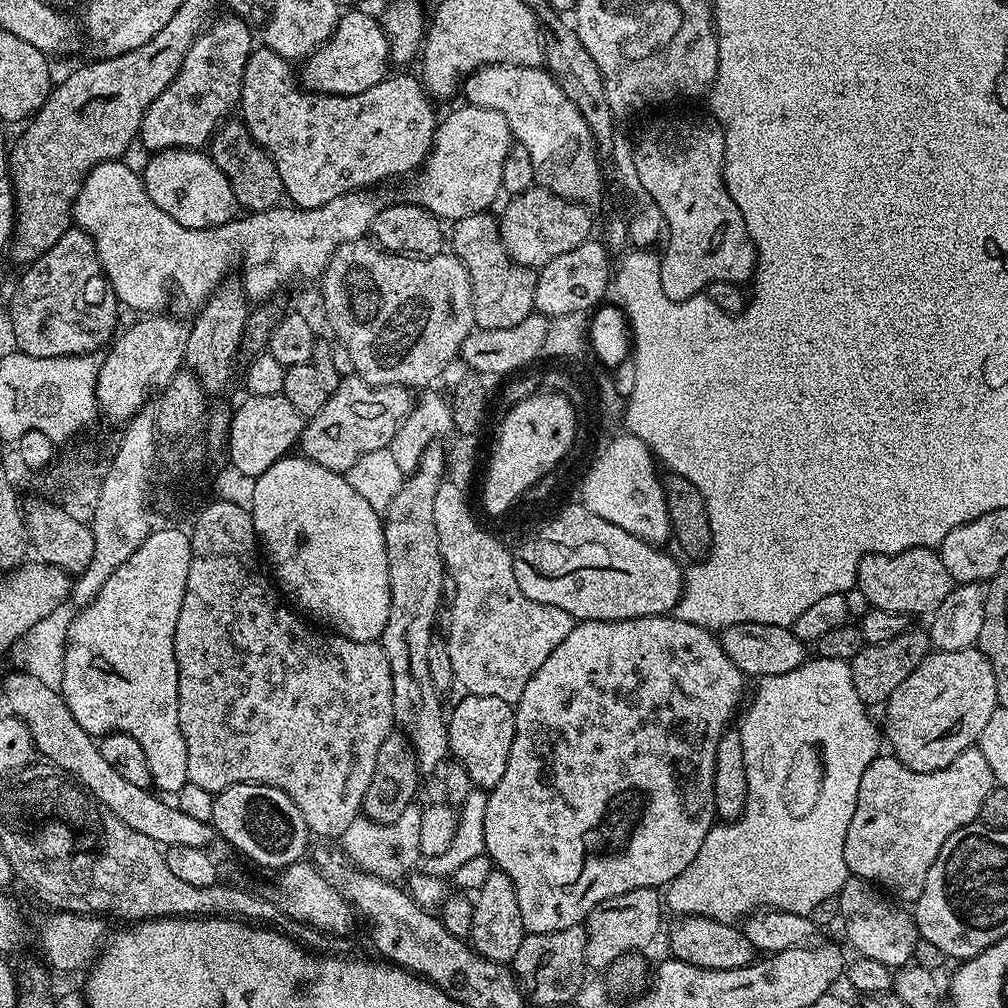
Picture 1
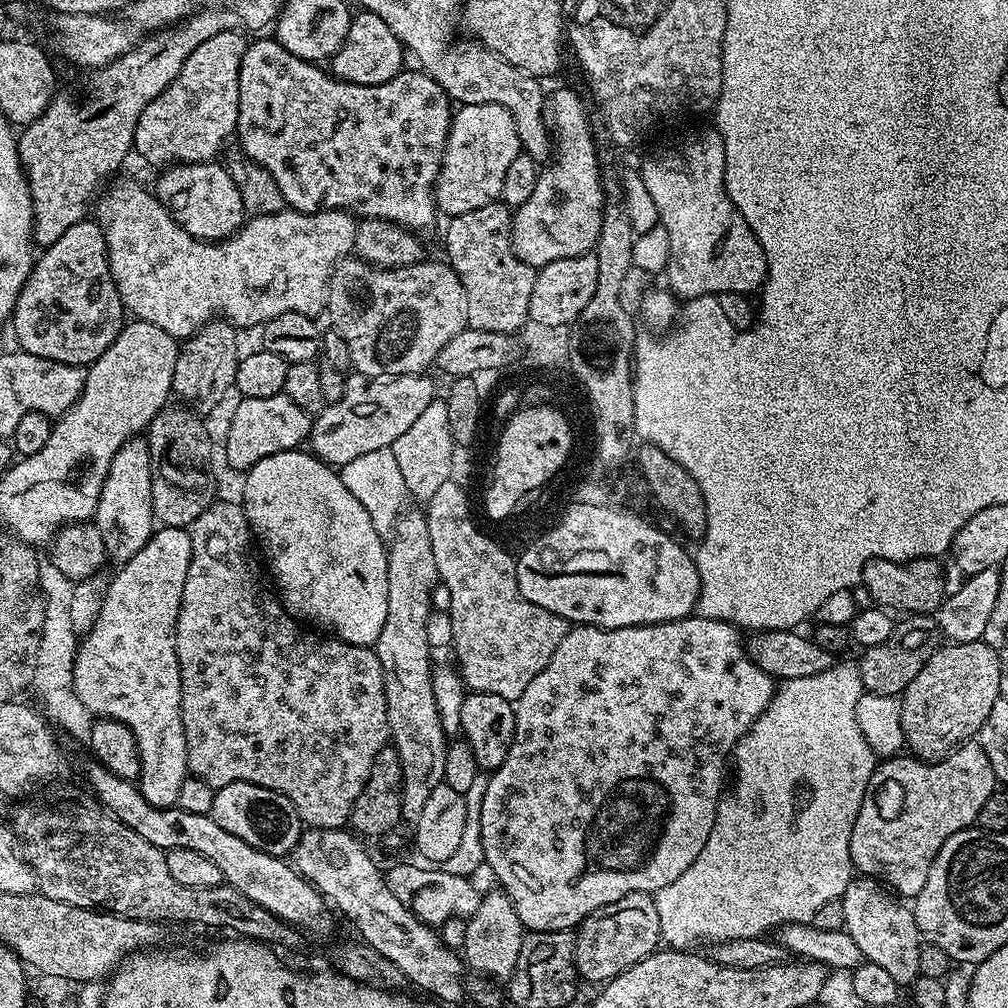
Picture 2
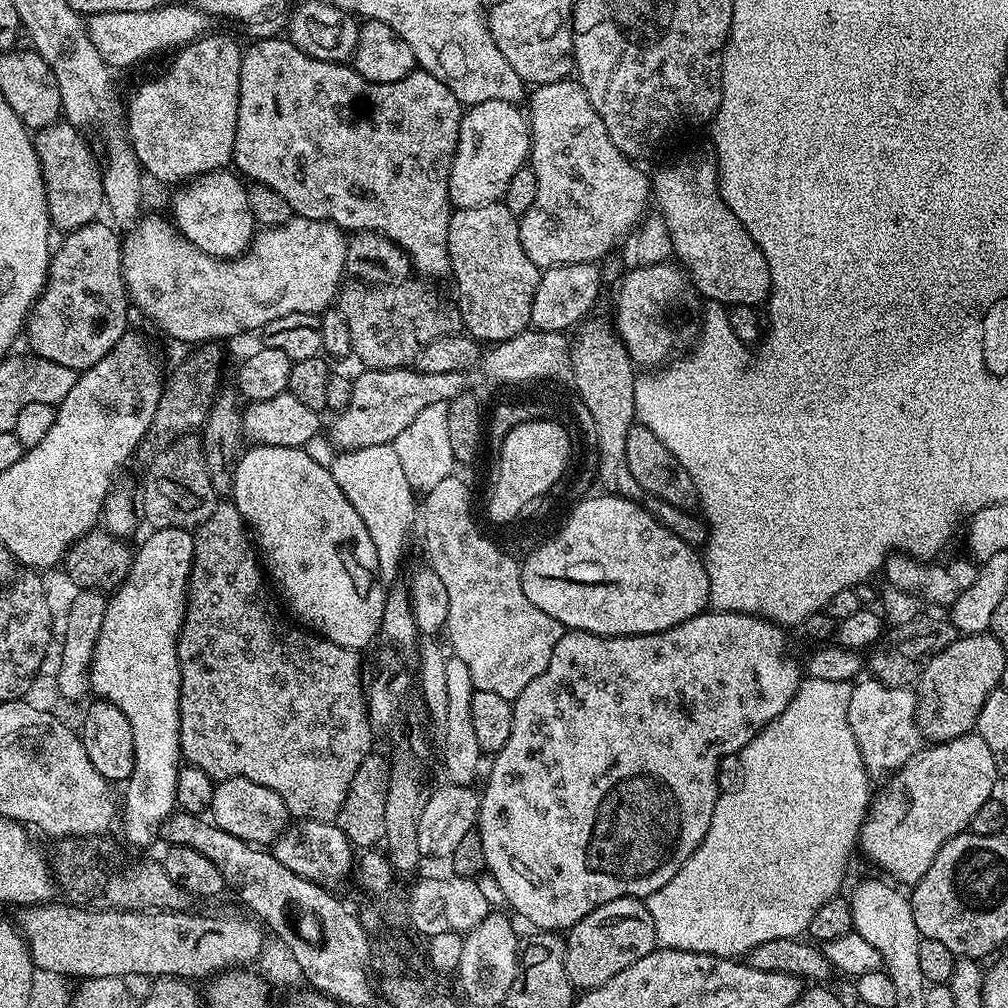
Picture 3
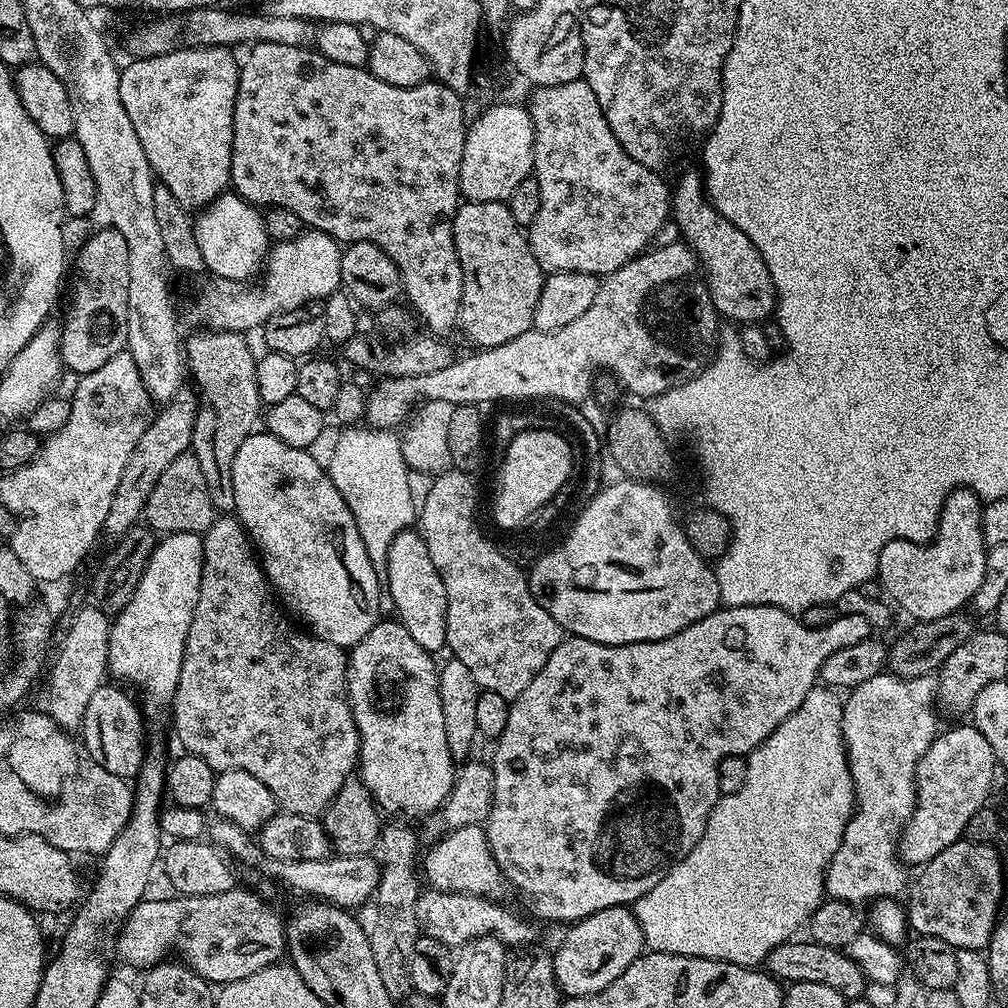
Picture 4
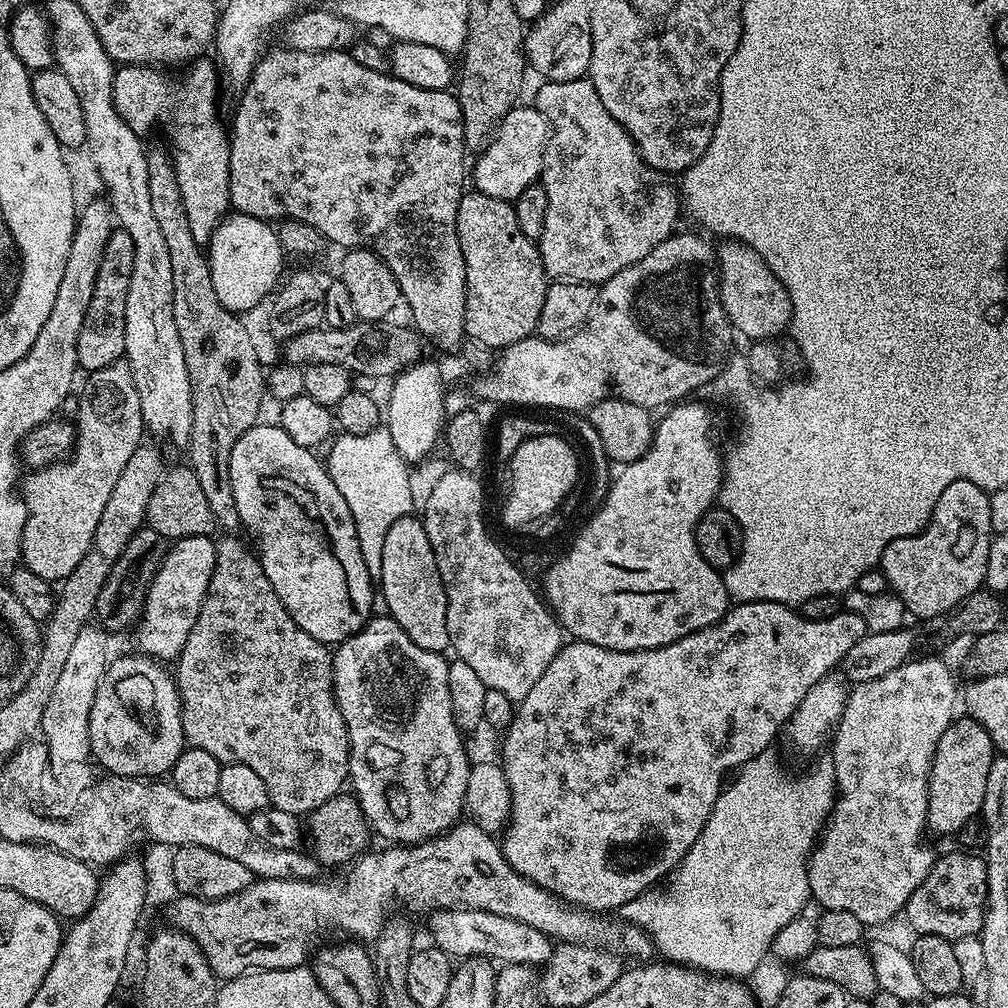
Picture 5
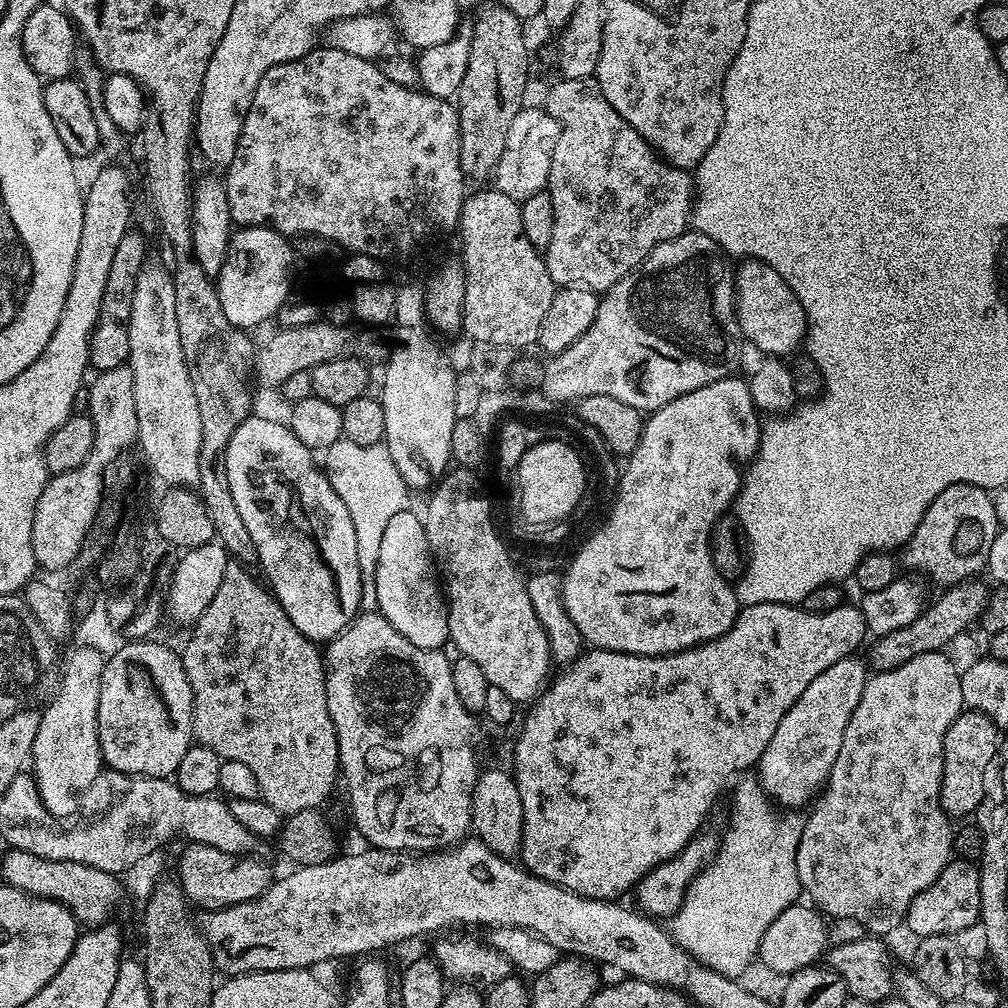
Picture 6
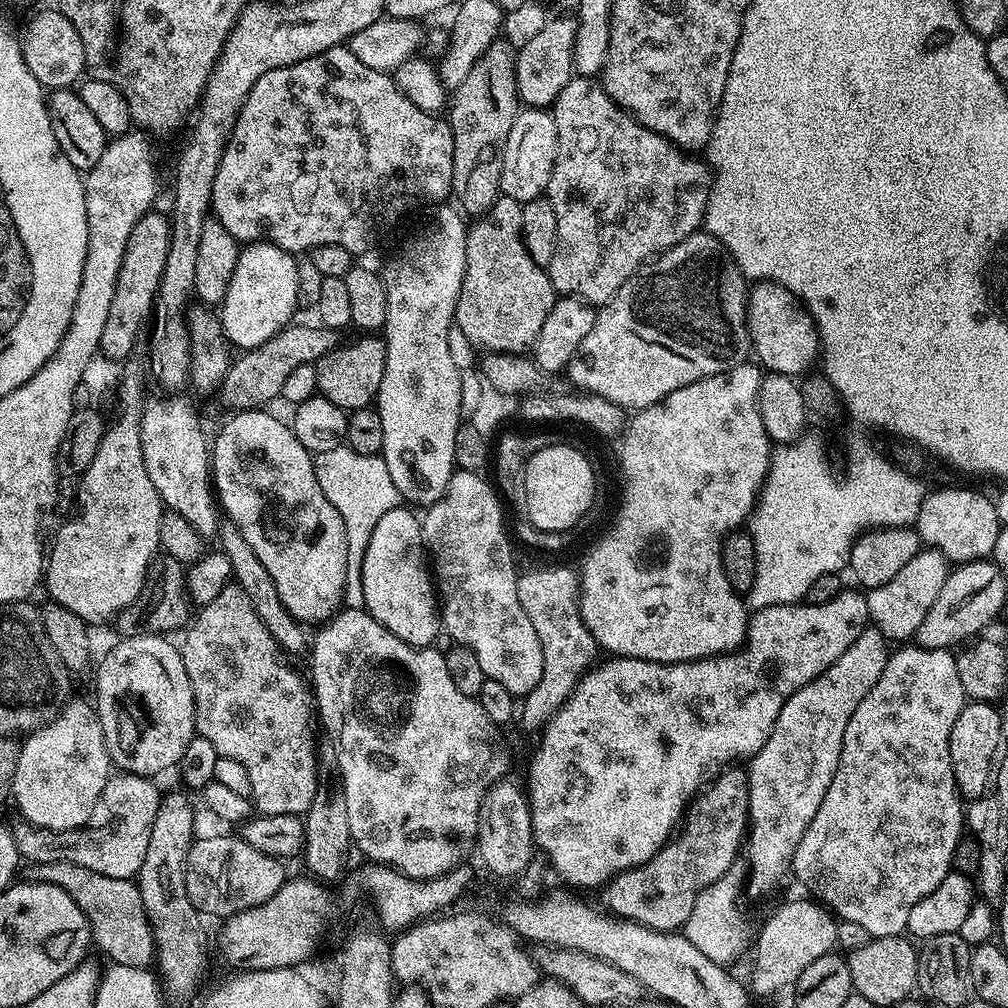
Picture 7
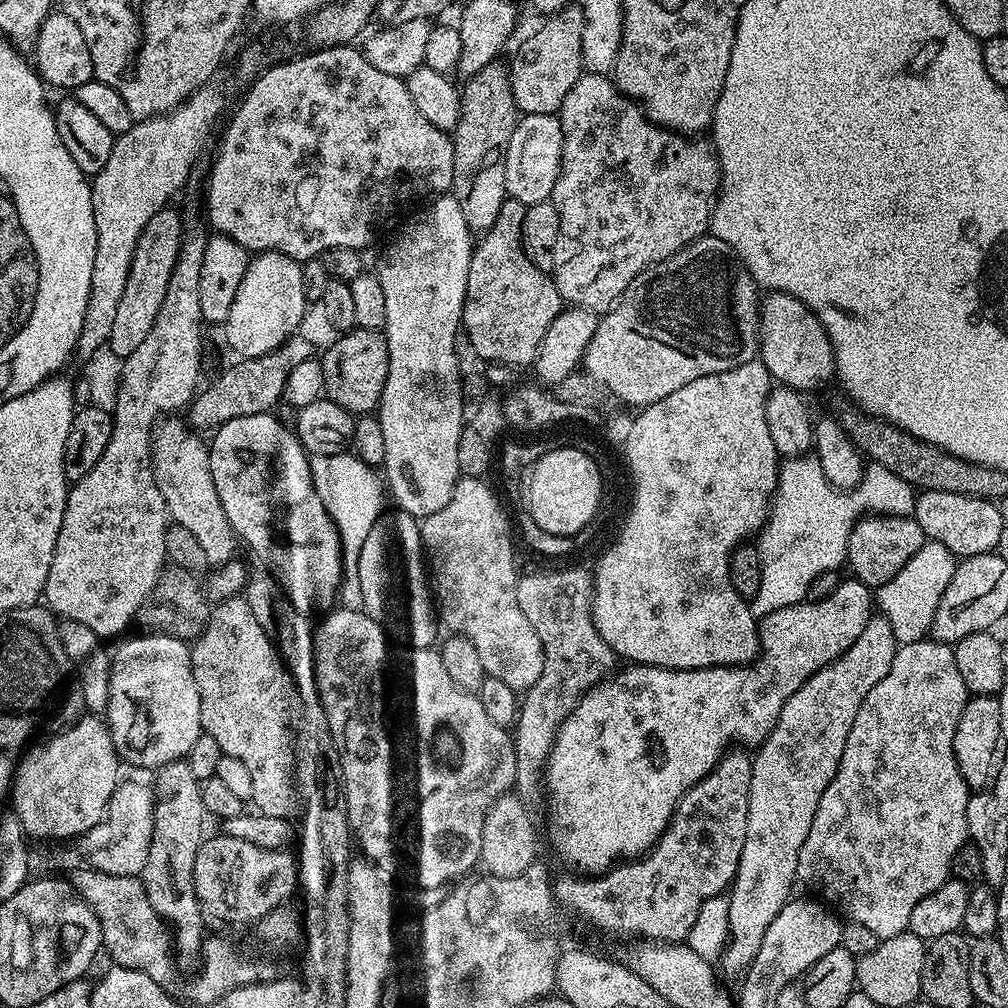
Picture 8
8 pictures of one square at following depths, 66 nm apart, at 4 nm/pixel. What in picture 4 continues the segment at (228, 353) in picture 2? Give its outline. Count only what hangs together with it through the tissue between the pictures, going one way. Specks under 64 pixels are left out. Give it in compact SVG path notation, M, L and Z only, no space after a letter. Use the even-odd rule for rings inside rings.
M181 386L171 400L163 405L164 408L155 413L151 424L146 426L142 438L138 438L130 459L122 470L122 479L118 482L118 490L114 490L114 498L110 502L110 510L106 514L103 535L111 538L123 538L141 523L144 507L158 486L158 478L162 478L166 466L174 462L182 453L189 451L192 446L192 431L196 421L196 406L198 396L191 387Z

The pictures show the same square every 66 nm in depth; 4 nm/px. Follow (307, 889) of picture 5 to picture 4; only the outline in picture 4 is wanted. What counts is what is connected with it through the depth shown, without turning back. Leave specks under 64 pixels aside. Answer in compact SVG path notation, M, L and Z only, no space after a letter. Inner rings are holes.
M481 825L455 828L441 836L431 847L432 849L428 853L425 851L422 856L422 876L427 883L428 880L432 883L429 885L435 891L474 894L497 902L503 901L503 896L510 892L510 885L504 879L488 845L488 833ZM237 886L226 890L226 894L169 897L169 900L141 900L118 929L115 955L117 952L134 967L147 970L169 954L175 954L213 986L246 978L268 965L275 965L281 959L279 956L285 955L285 917L280 917L258 893Z

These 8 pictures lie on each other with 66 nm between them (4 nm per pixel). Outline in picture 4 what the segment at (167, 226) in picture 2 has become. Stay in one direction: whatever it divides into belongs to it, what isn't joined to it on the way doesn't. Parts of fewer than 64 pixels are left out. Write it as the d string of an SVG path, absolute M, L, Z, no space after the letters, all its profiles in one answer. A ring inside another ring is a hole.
M302 230L294 238L273 243L259 277L260 284L252 282L241 286L236 282L224 282L219 285L221 288L206 289L200 296L204 316L213 329L248 334L251 328L259 329L267 324L271 316L316 302L312 300L324 302L341 287L341 251L335 238L315 230Z

